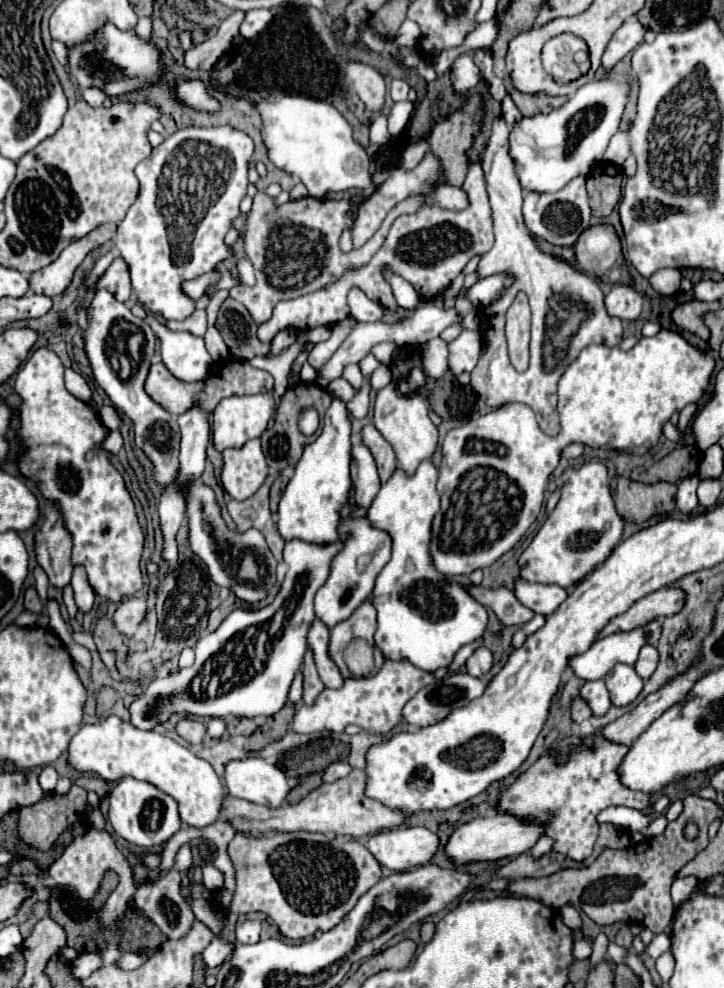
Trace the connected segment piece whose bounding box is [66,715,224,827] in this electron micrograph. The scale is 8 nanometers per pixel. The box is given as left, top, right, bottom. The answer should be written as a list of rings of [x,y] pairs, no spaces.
[[[110,715],[94,725],[82,725],[70,741],[66,761],[70,769],[78,773],[96,773],[104,781],[118,781],[130,775],[156,785],[160,791],[176,799],[178,813],[186,825],[206,827],[220,815],[224,797],[222,781],[208,761],[196,757],[170,737],[156,731],[140,731],[116,715]]]

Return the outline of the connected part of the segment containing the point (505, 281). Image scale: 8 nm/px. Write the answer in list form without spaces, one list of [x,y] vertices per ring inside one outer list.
[[[492,275],[492,277],[486,277],[486,279],[476,281],[474,287],[466,291],[466,295],[468,295],[468,299],[474,303],[474,307],[484,309],[484,307],[488,307],[490,301],[496,299],[498,293],[504,291],[510,283],[512,283],[512,277],[508,277],[508,275]]]

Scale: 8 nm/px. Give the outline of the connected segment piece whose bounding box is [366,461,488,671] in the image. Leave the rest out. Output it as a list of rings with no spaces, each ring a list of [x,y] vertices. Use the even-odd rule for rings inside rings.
[[[424,461],[410,477],[402,469],[396,469],[380,487],[366,515],[372,527],[392,537],[392,559],[378,573],[372,591],[372,605],[378,613],[375,644],[384,651],[386,659],[408,659],[422,671],[448,667],[456,651],[482,637],[488,625],[486,607],[480,605],[464,585],[448,577],[438,577],[432,565],[428,545],[432,537],[432,519],[440,509],[436,477],[438,469],[430,461]]]

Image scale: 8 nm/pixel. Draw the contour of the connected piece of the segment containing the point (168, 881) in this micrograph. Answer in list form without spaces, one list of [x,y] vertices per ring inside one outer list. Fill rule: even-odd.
[[[172,869],[166,877],[150,883],[142,883],[134,895],[134,905],[138,909],[142,909],[162,931],[168,939],[182,939],[186,937],[186,933],[190,931],[192,923],[194,923],[194,913],[188,907],[188,903],[180,897],[180,873],[176,869]]]

